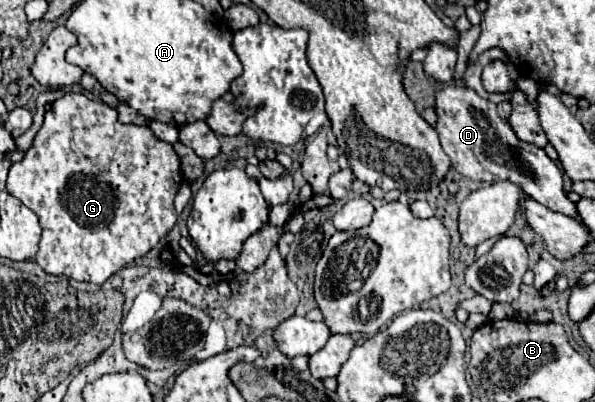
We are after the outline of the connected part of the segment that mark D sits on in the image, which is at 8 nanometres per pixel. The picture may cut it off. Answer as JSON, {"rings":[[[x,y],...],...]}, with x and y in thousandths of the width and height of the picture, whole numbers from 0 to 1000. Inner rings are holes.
{"rings":[[[756,209],[736,224],[733,279],[736,279],[733,328],[739,333],[739,358],[746,378],[753,373],[750,383],[760,403],[760,418],[770,423],[776,438],[803,453],[827,453],[830,438],[827,418],[847,418],[847,448],[871,458],[884,488],[897,493],[901,502],[914,507],[931,527],[945,527],[958,542],[971,542],[968,507],[955,498],[945,468],[945,423],[921,393],[921,383],[911,368],[877,353],[857,318],[854,299],[844,299],[837,289],[830,254],[807,244],[797,224],[783,214]]]}

